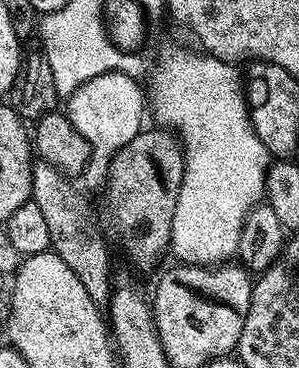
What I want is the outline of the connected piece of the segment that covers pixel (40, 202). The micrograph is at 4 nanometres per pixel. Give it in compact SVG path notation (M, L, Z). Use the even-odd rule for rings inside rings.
M36 161L32 170L31 200L41 209L50 230L52 251L59 255L71 272L79 277L91 300L99 307L108 307L112 294L111 264L107 246L99 234L86 198L53 165Z

